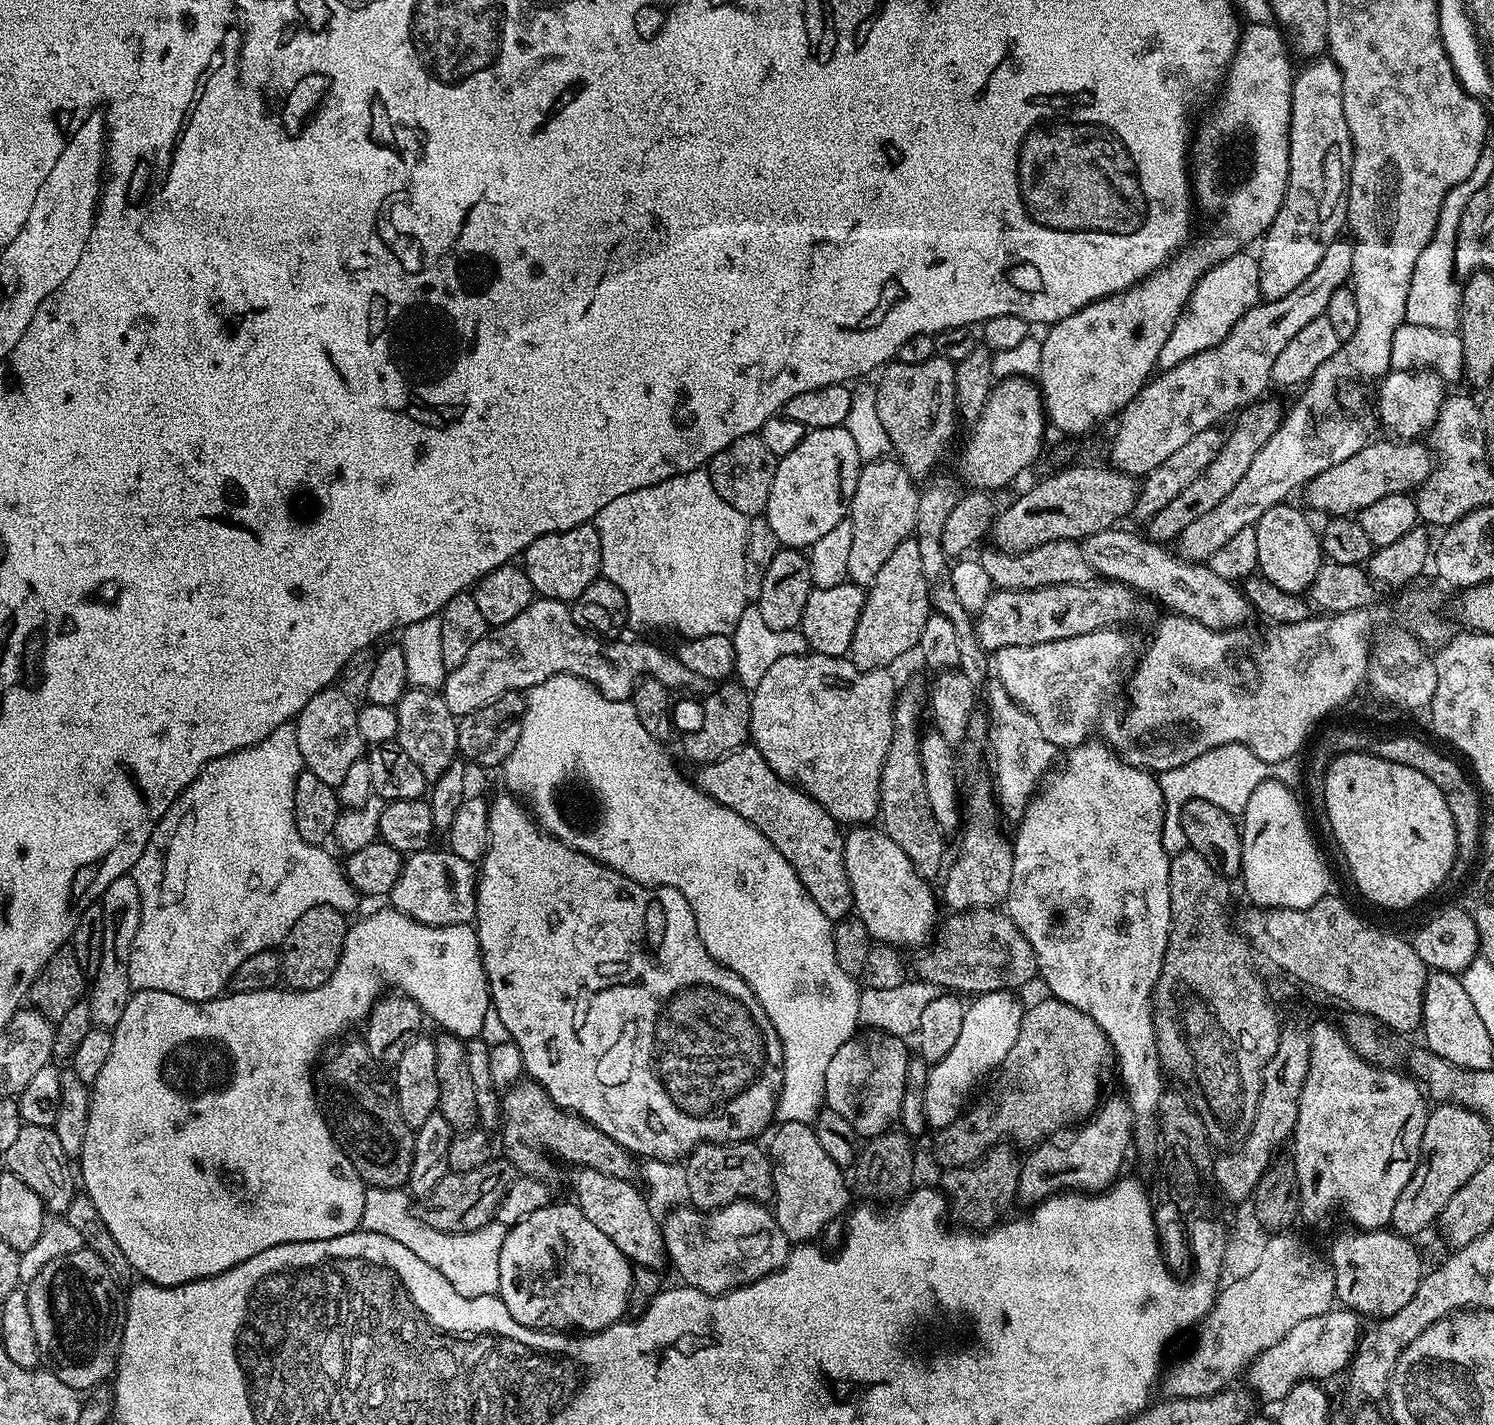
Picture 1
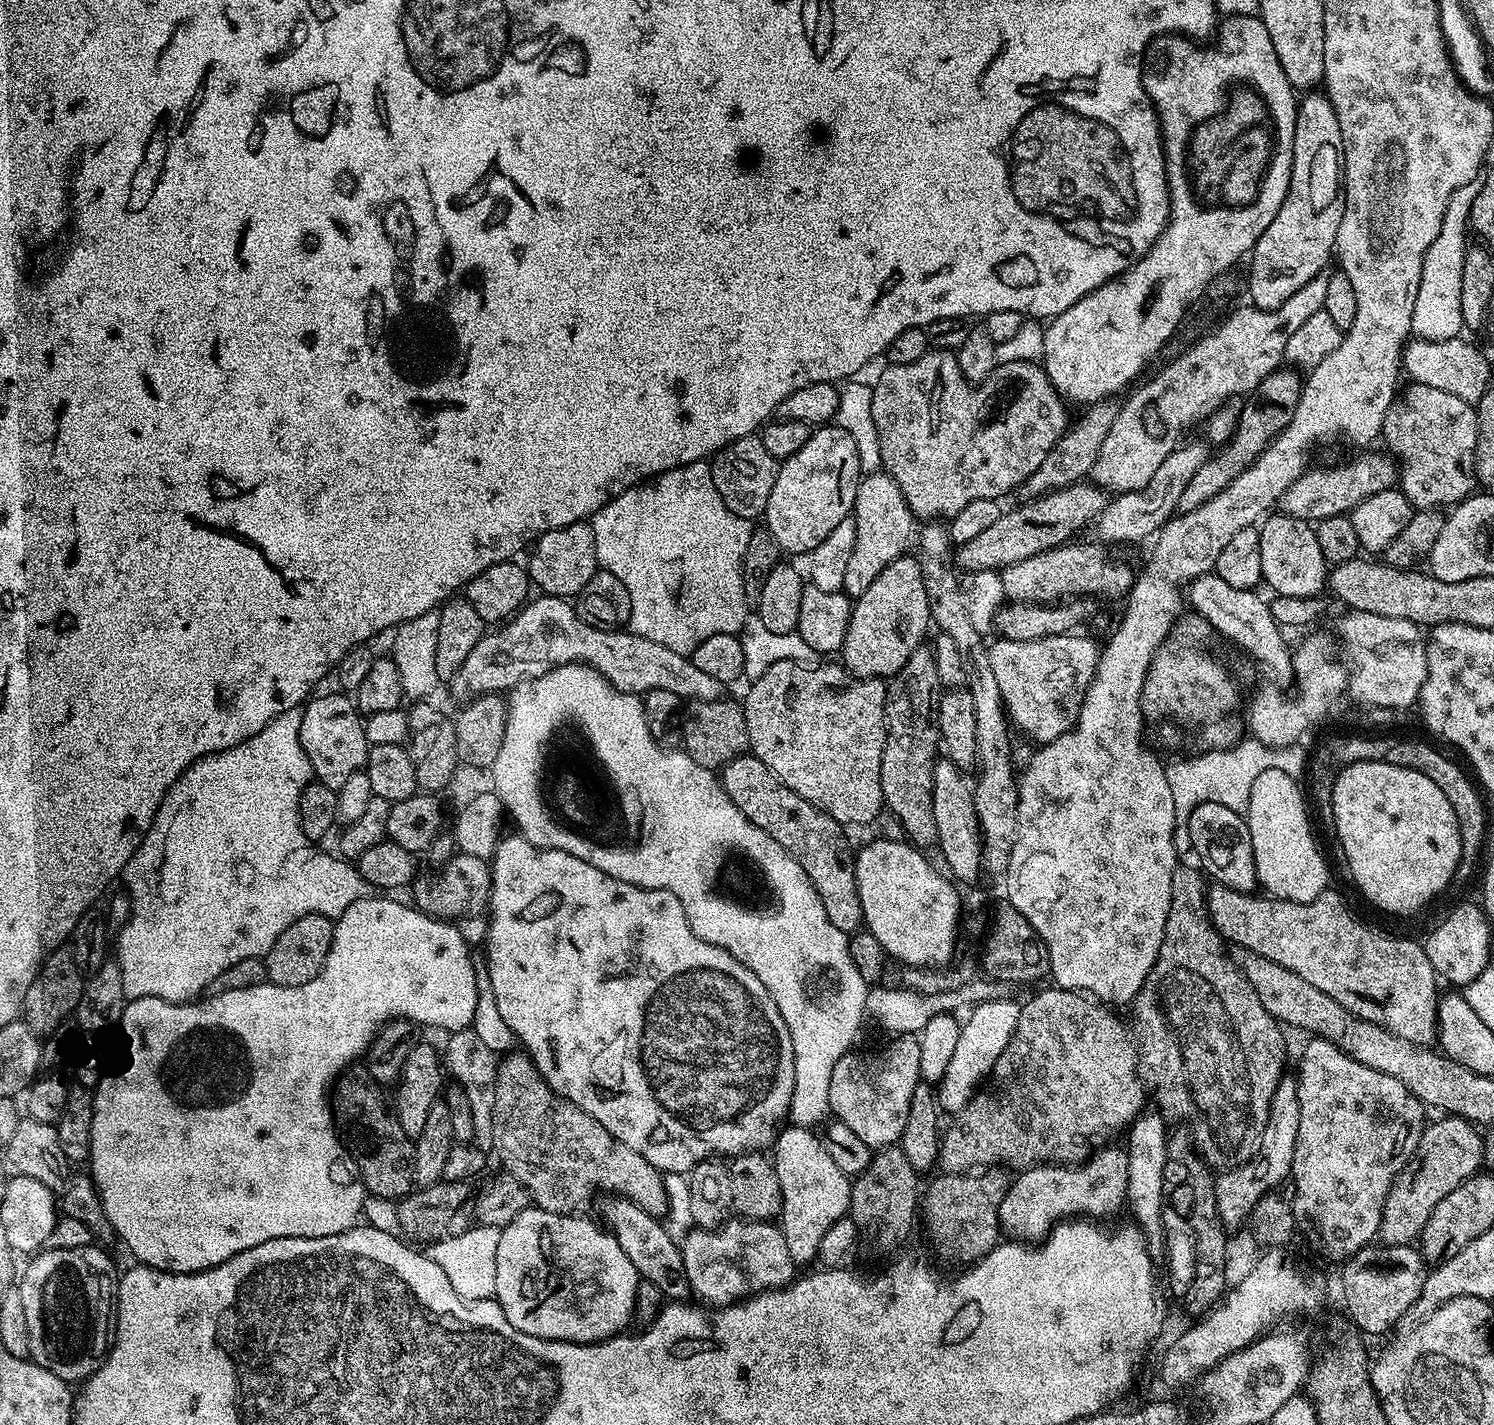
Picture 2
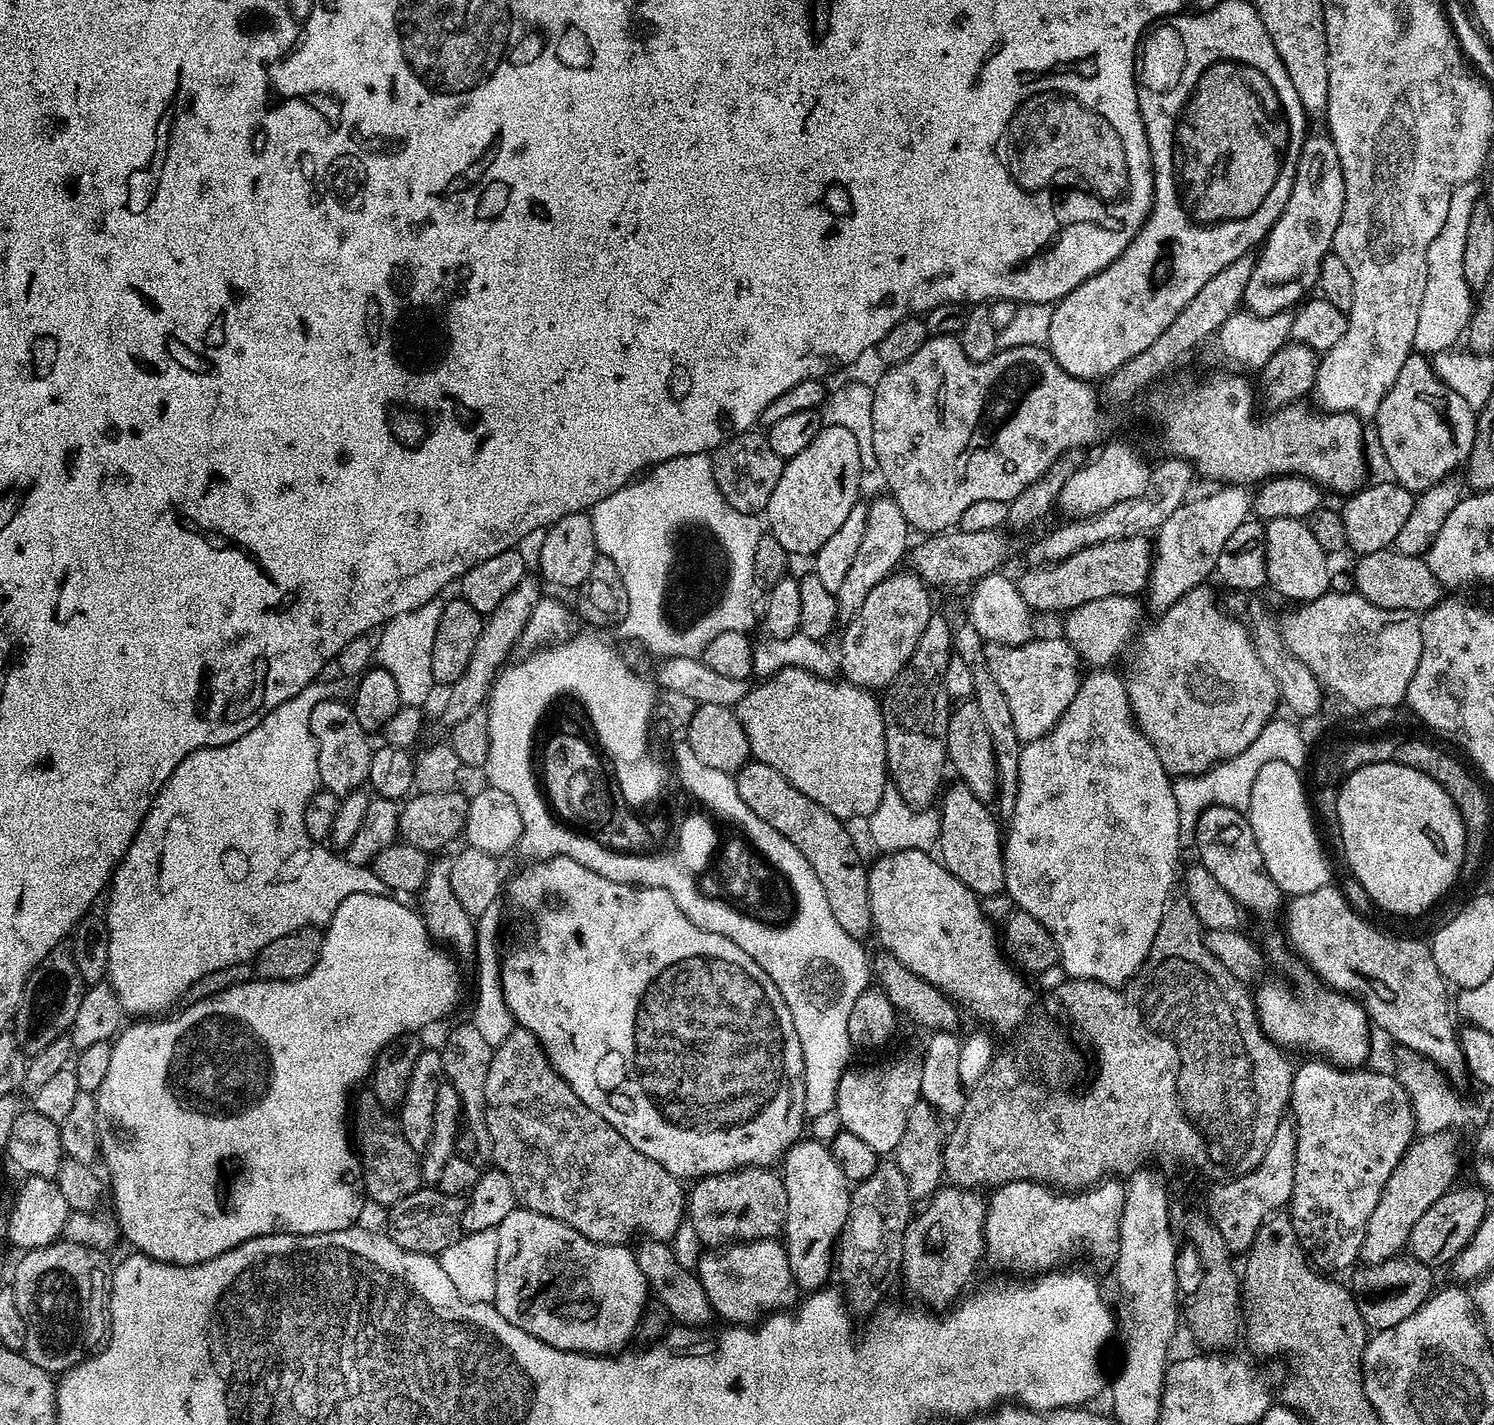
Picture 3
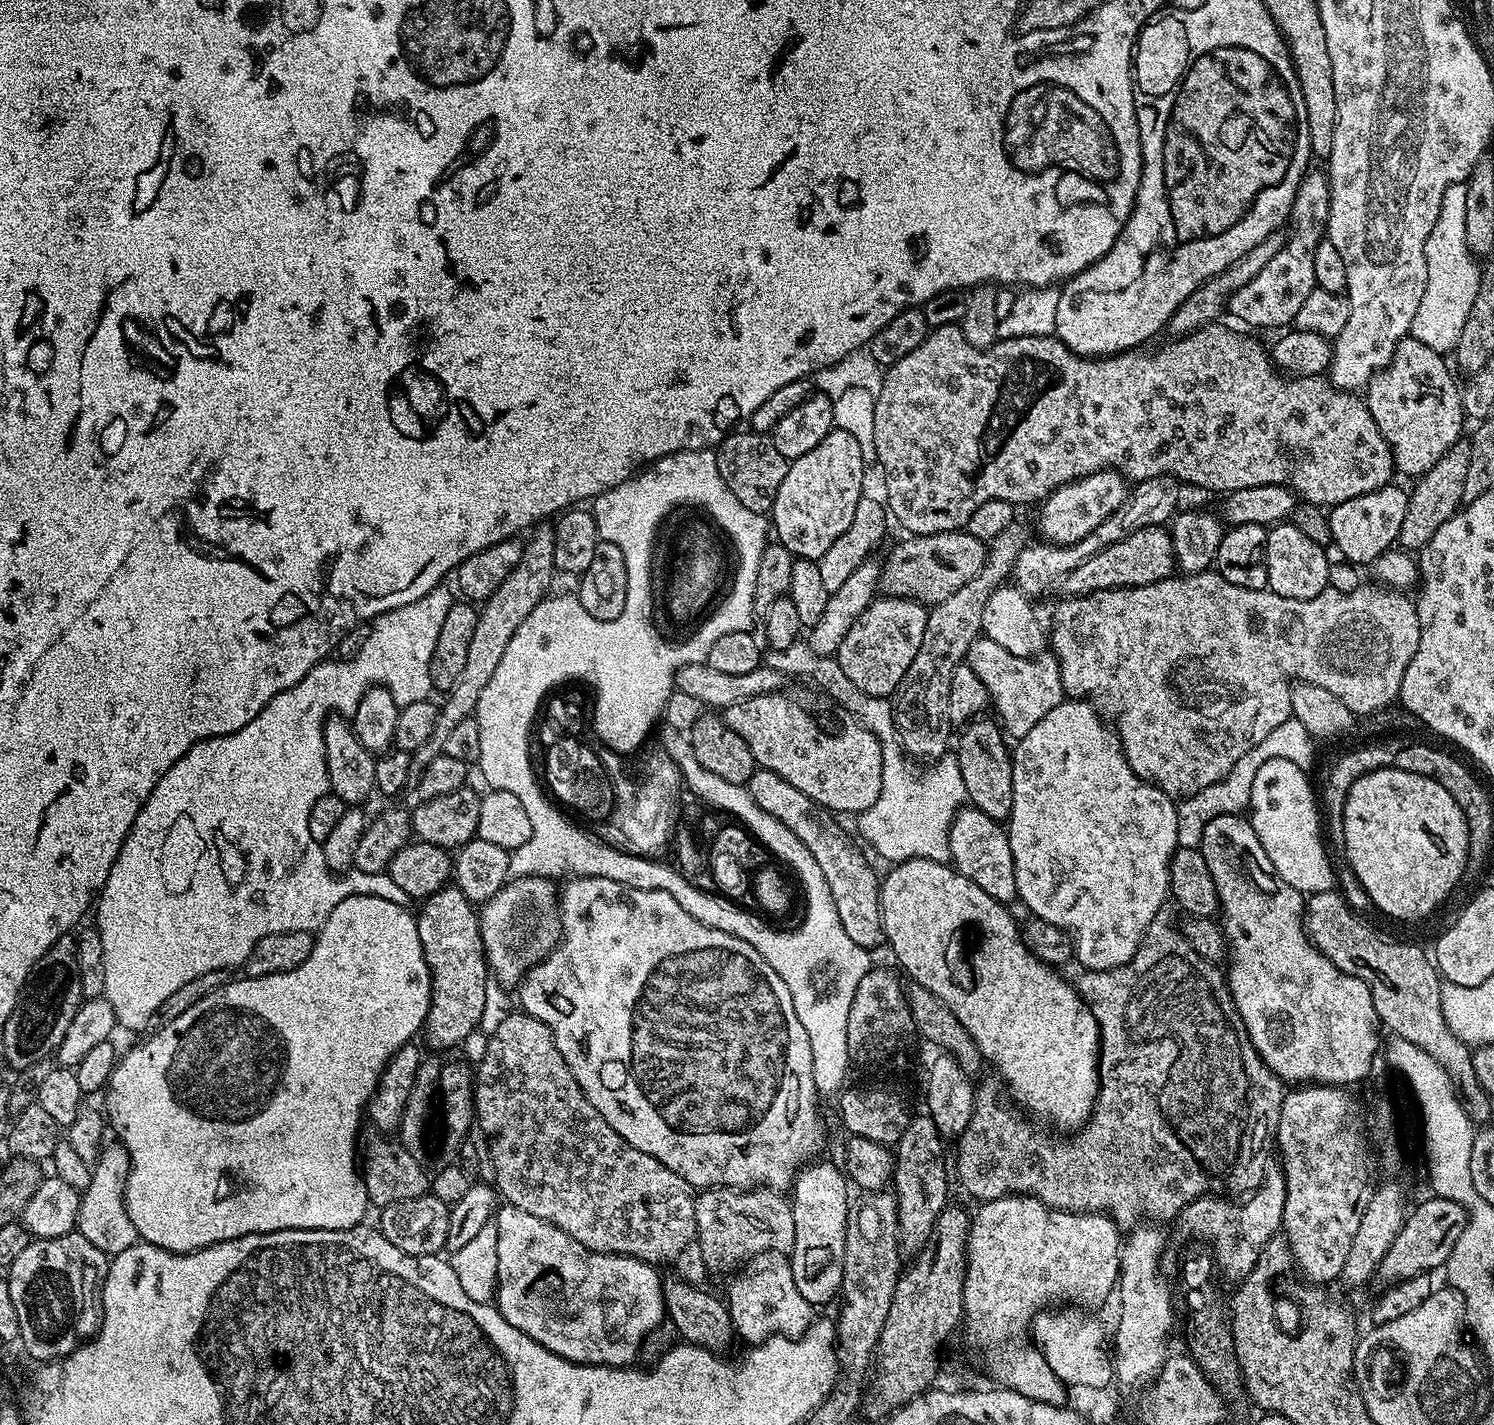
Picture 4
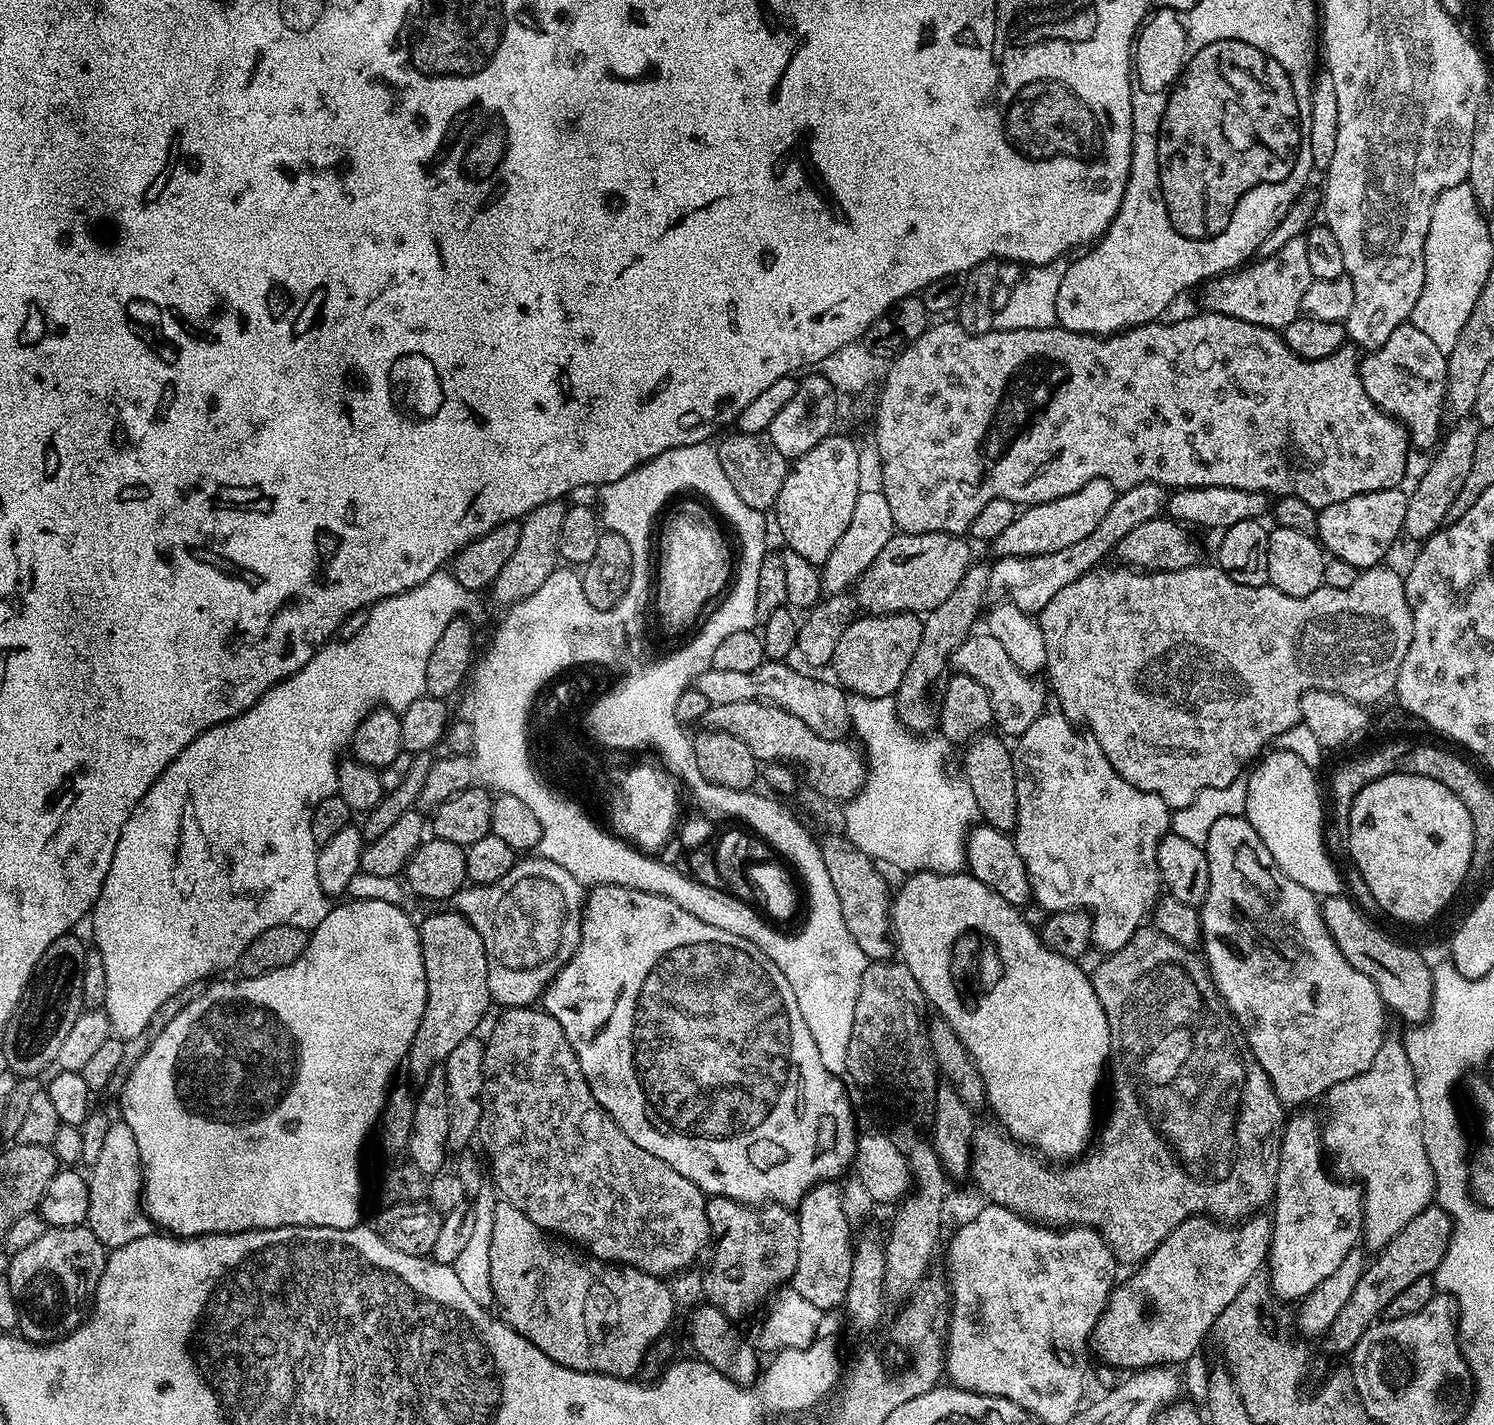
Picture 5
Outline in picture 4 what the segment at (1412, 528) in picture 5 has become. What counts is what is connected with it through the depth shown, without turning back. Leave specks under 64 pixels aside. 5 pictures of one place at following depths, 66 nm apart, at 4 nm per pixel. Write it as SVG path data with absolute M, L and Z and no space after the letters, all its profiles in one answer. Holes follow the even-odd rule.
M1462 438L1434 466L1426 475L1419 477L1416 484L1408 492L1408 509L1406 518L1402 518L1402 530L1400 531L1399 547L1404 550L1419 550L1425 548L1438 534L1438 526L1446 522L1459 512L1464 504L1464 487L1466 486L1466 473L1470 467L1471 446L1467 439Z

